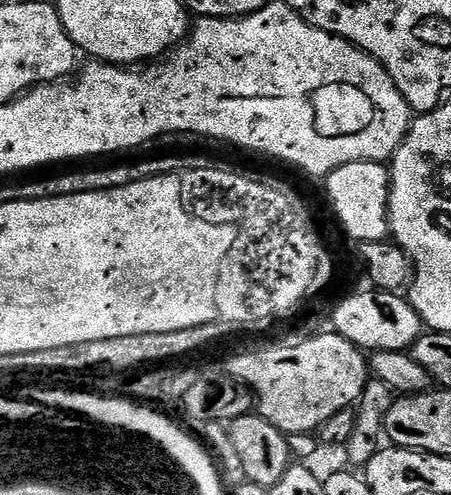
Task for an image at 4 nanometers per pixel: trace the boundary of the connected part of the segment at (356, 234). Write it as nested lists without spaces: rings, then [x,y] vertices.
[[[359,161],[338,167],[326,178],[328,201],[340,225],[356,240],[382,241],[390,233],[390,169],[379,161]]]

